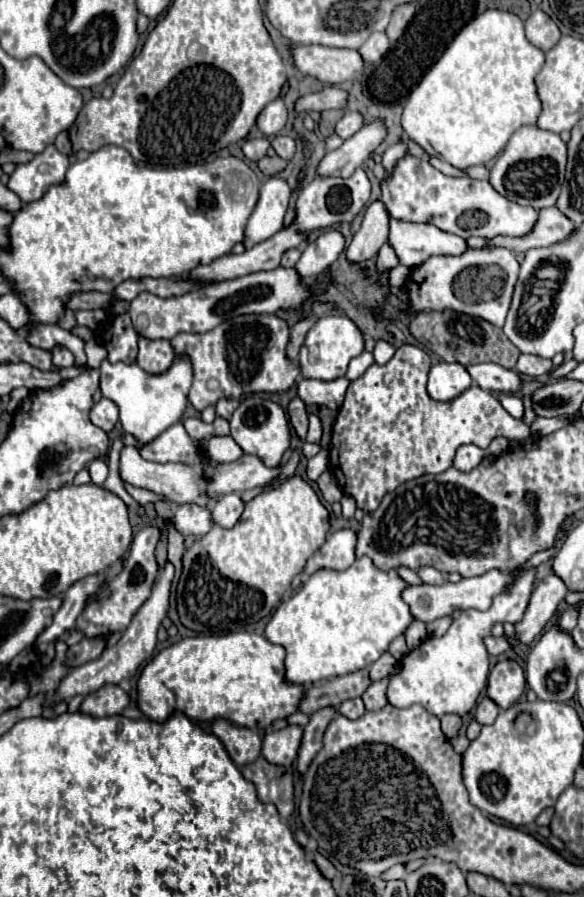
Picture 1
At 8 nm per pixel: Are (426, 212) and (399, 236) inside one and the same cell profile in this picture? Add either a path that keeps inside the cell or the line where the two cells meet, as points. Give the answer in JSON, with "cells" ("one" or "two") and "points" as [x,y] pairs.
{"cells":"two","points":[[389,216],[402,221],[429,223],[439,227],[442,231],[453,233],[466,240]]}

